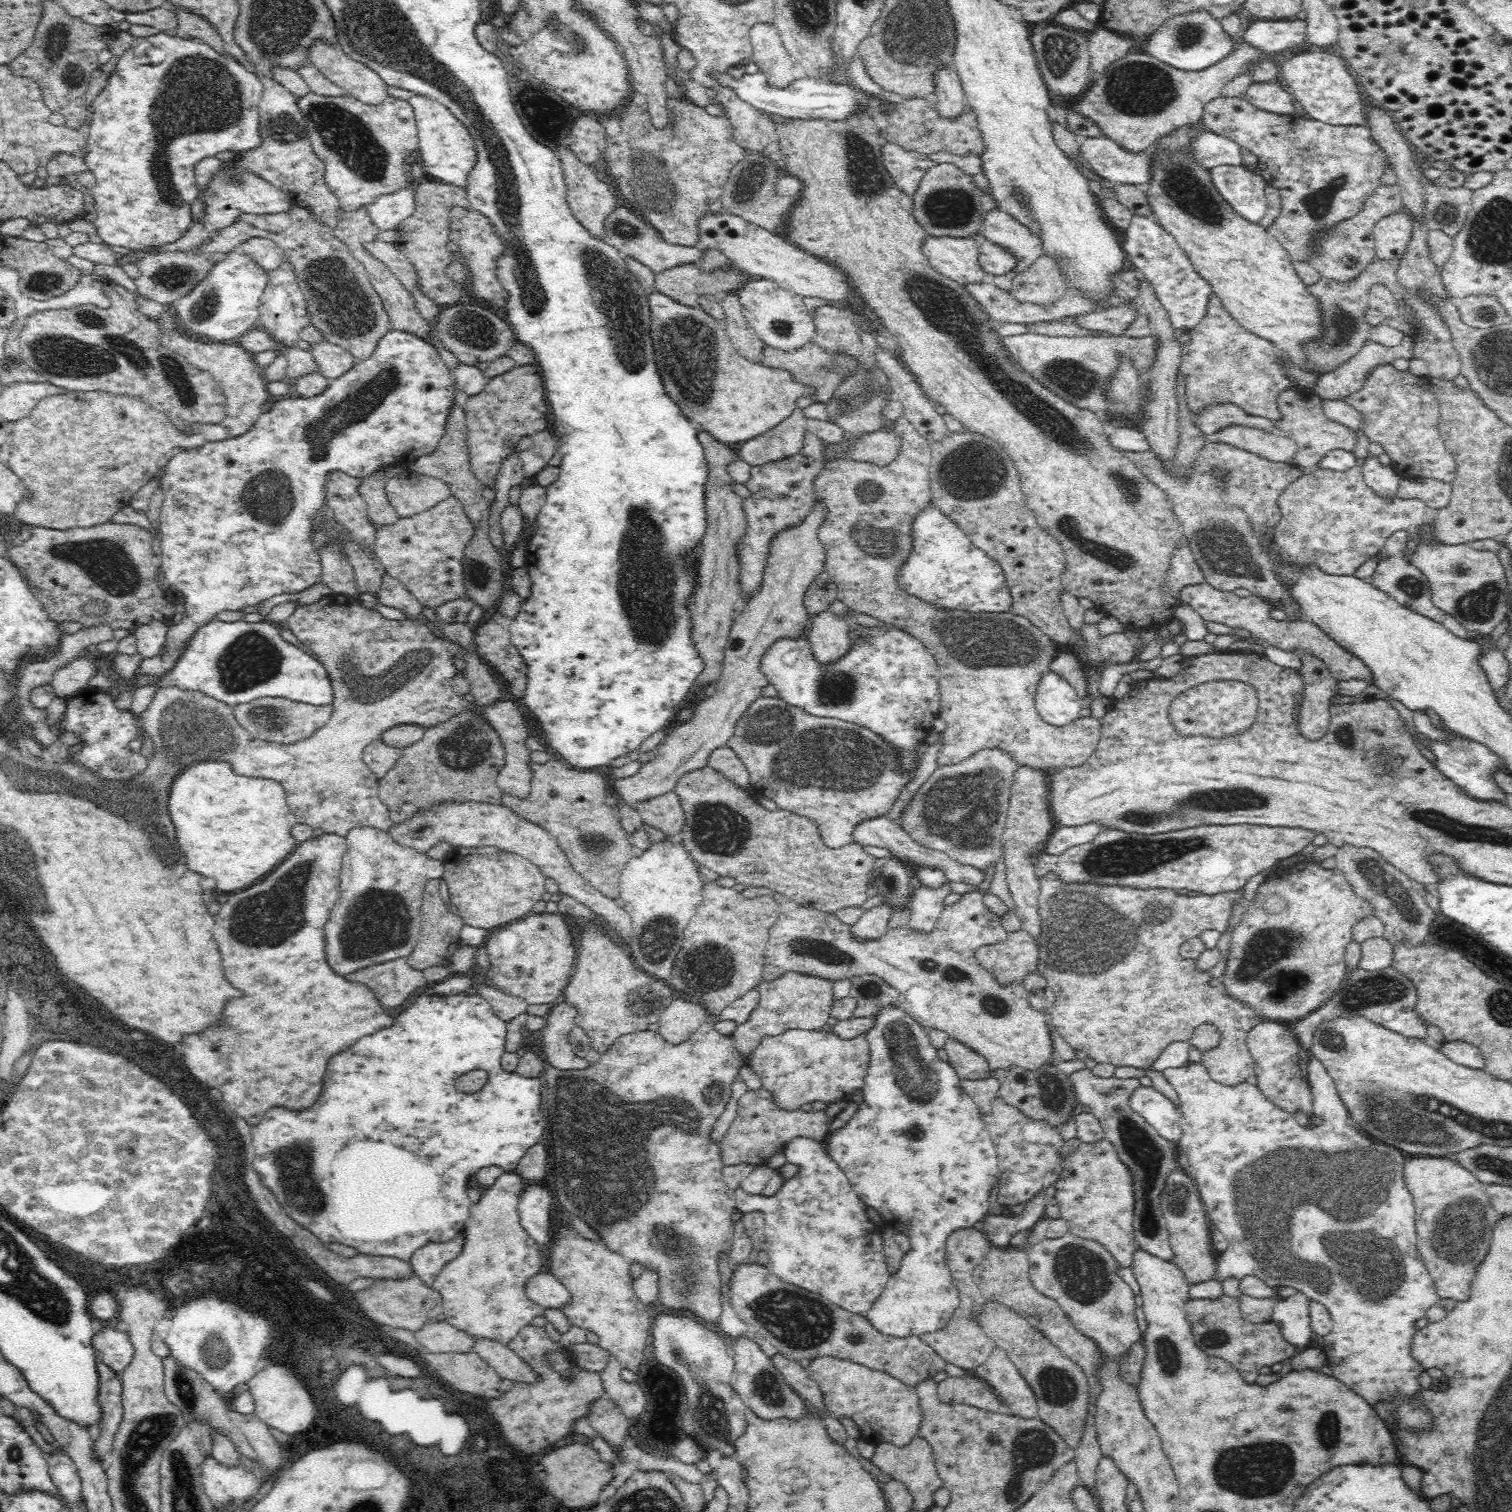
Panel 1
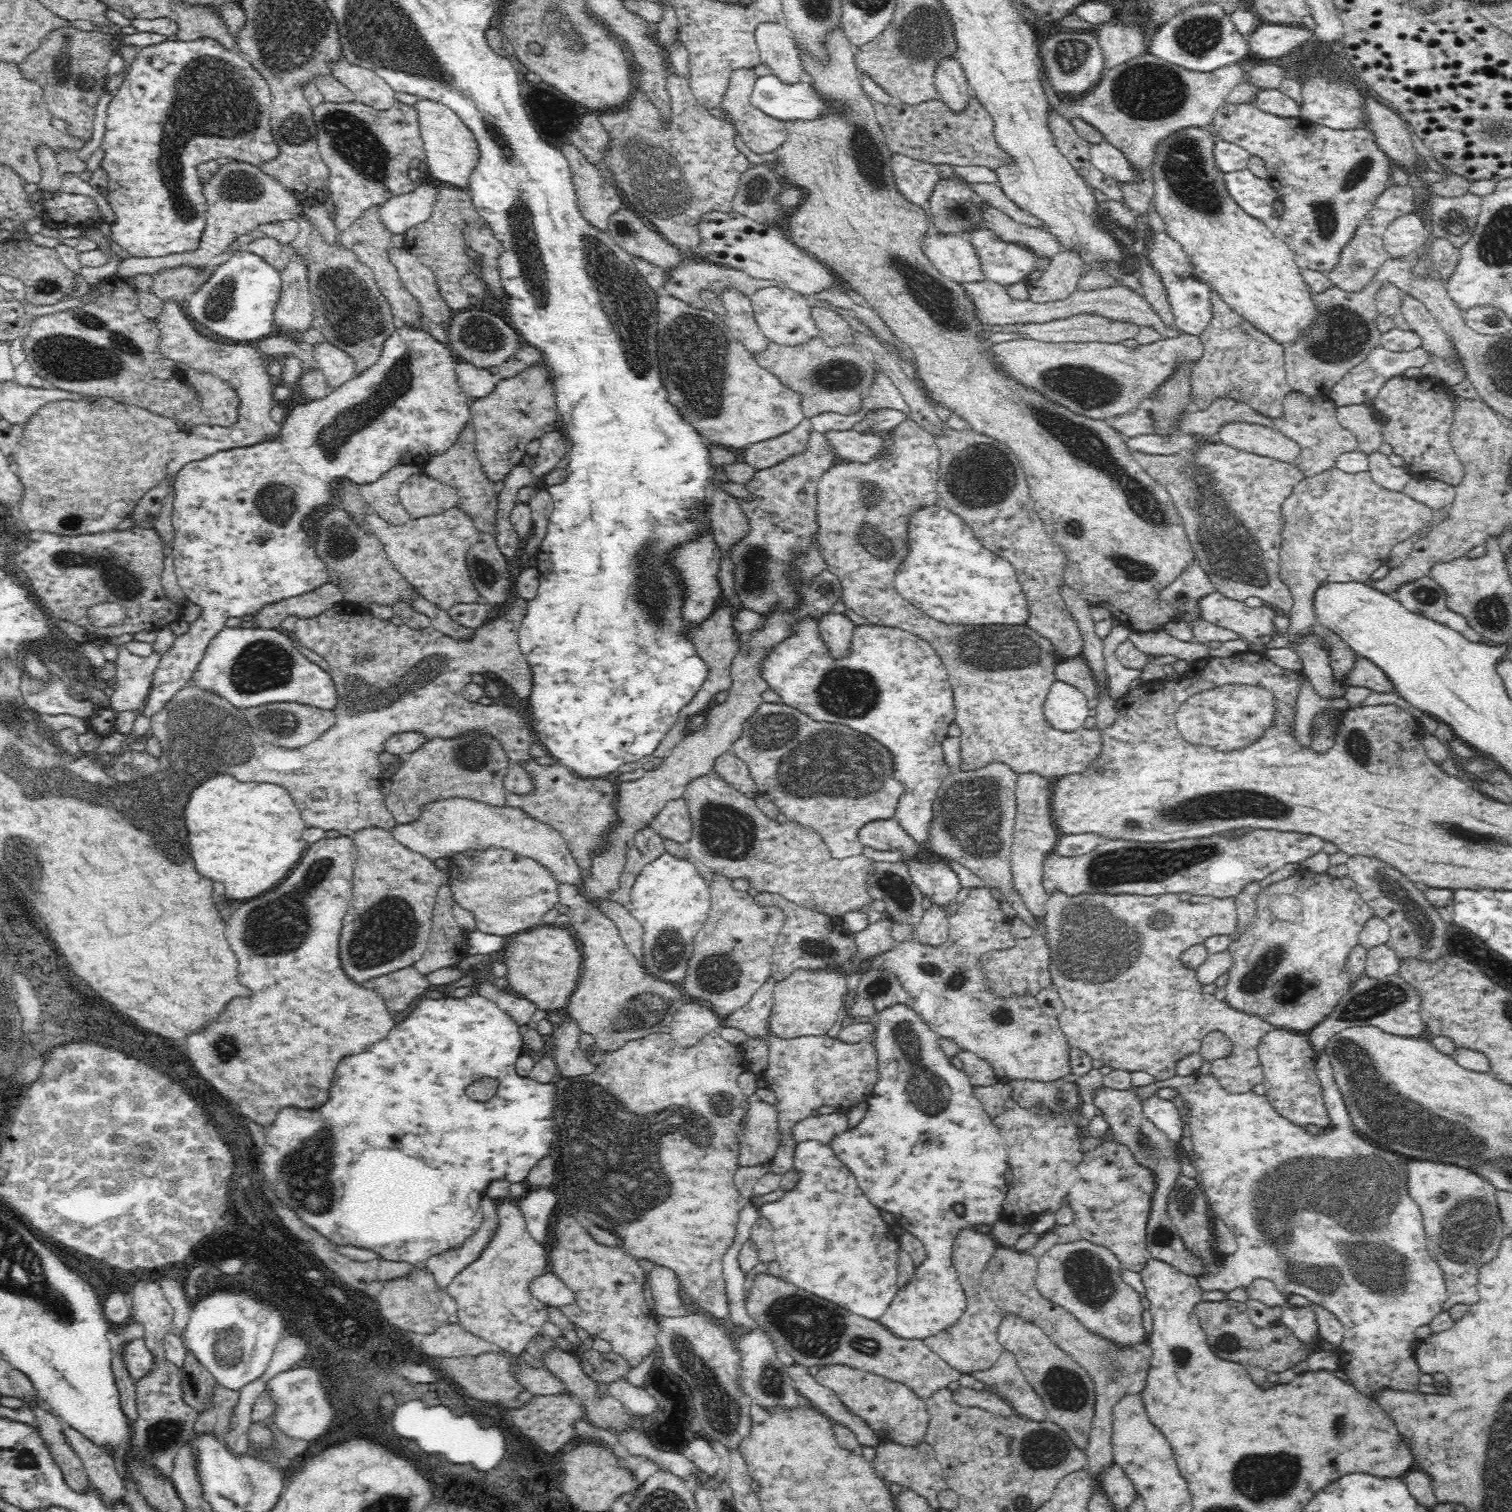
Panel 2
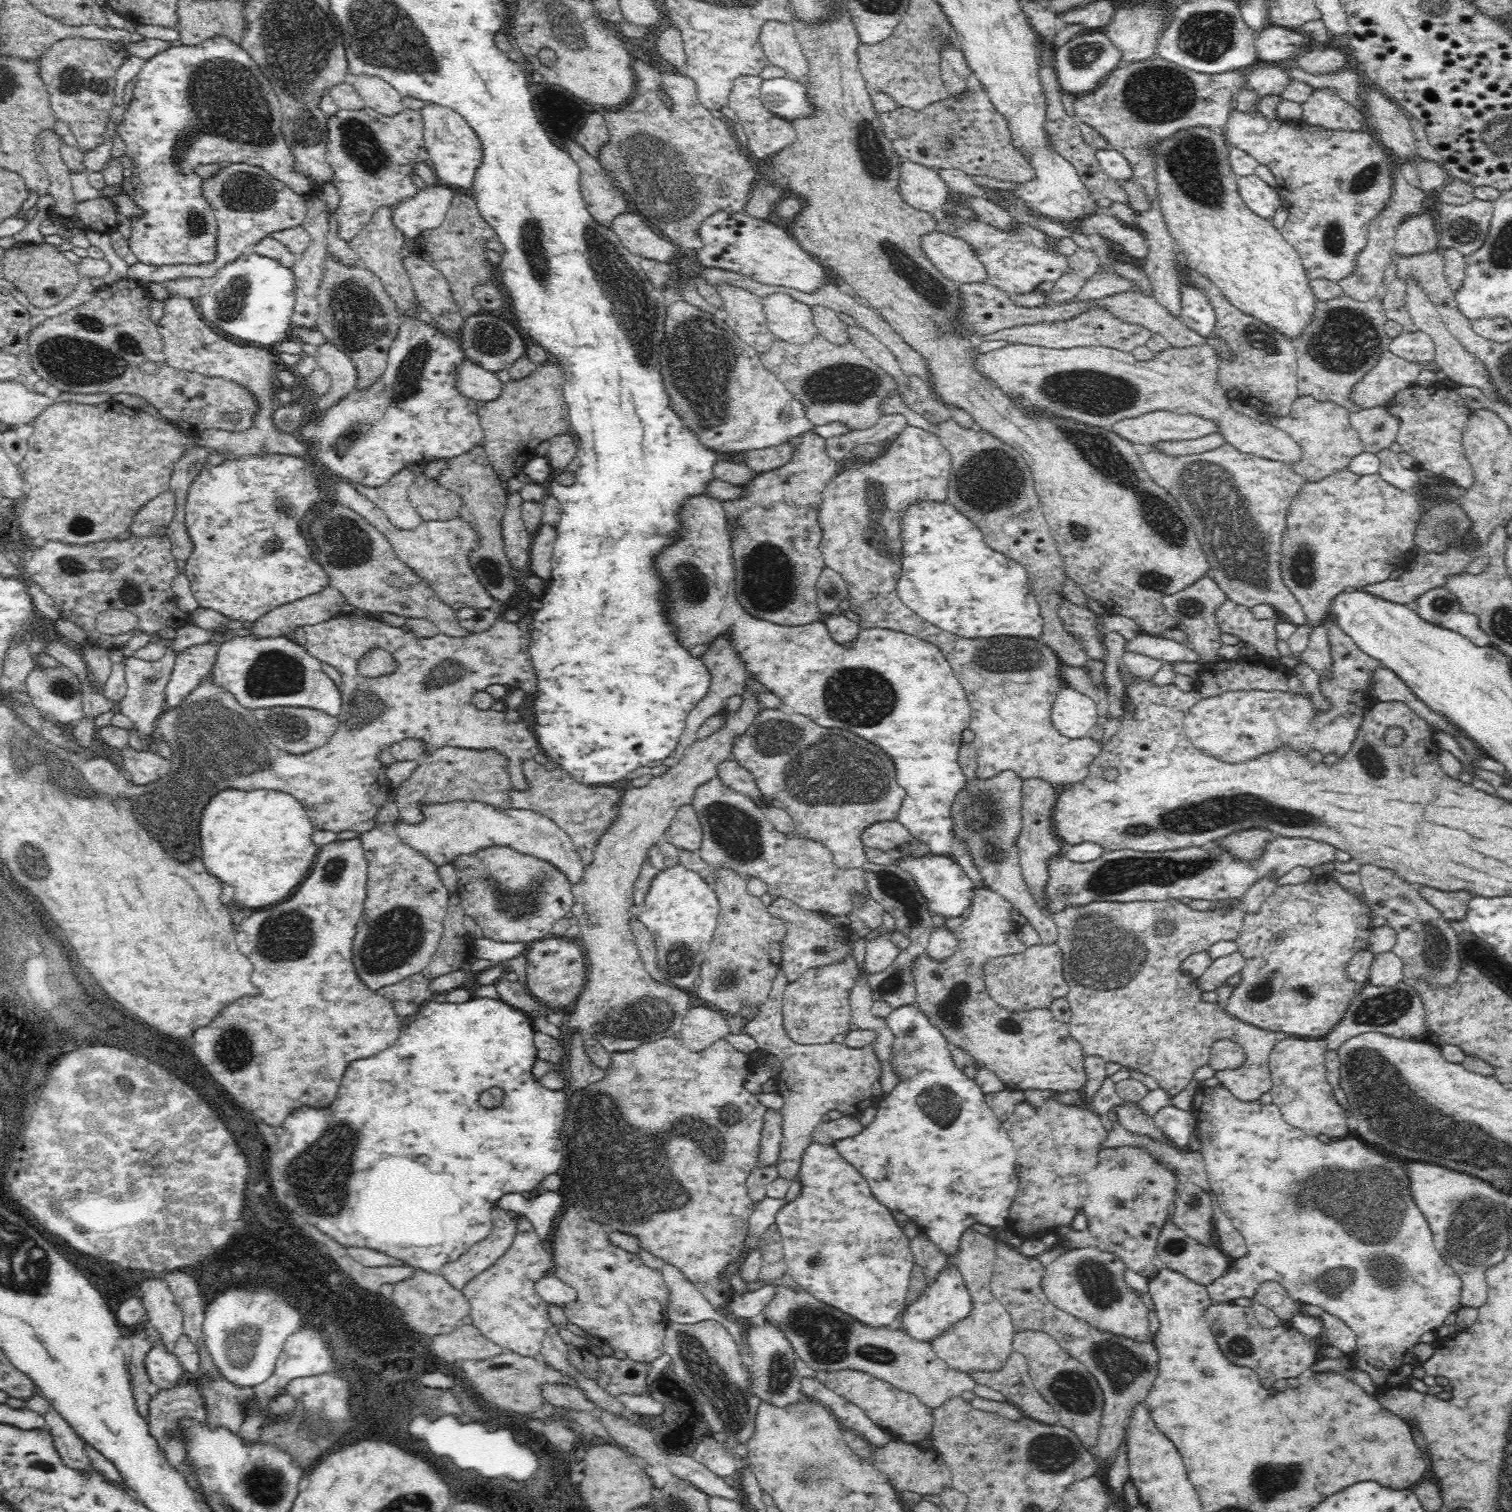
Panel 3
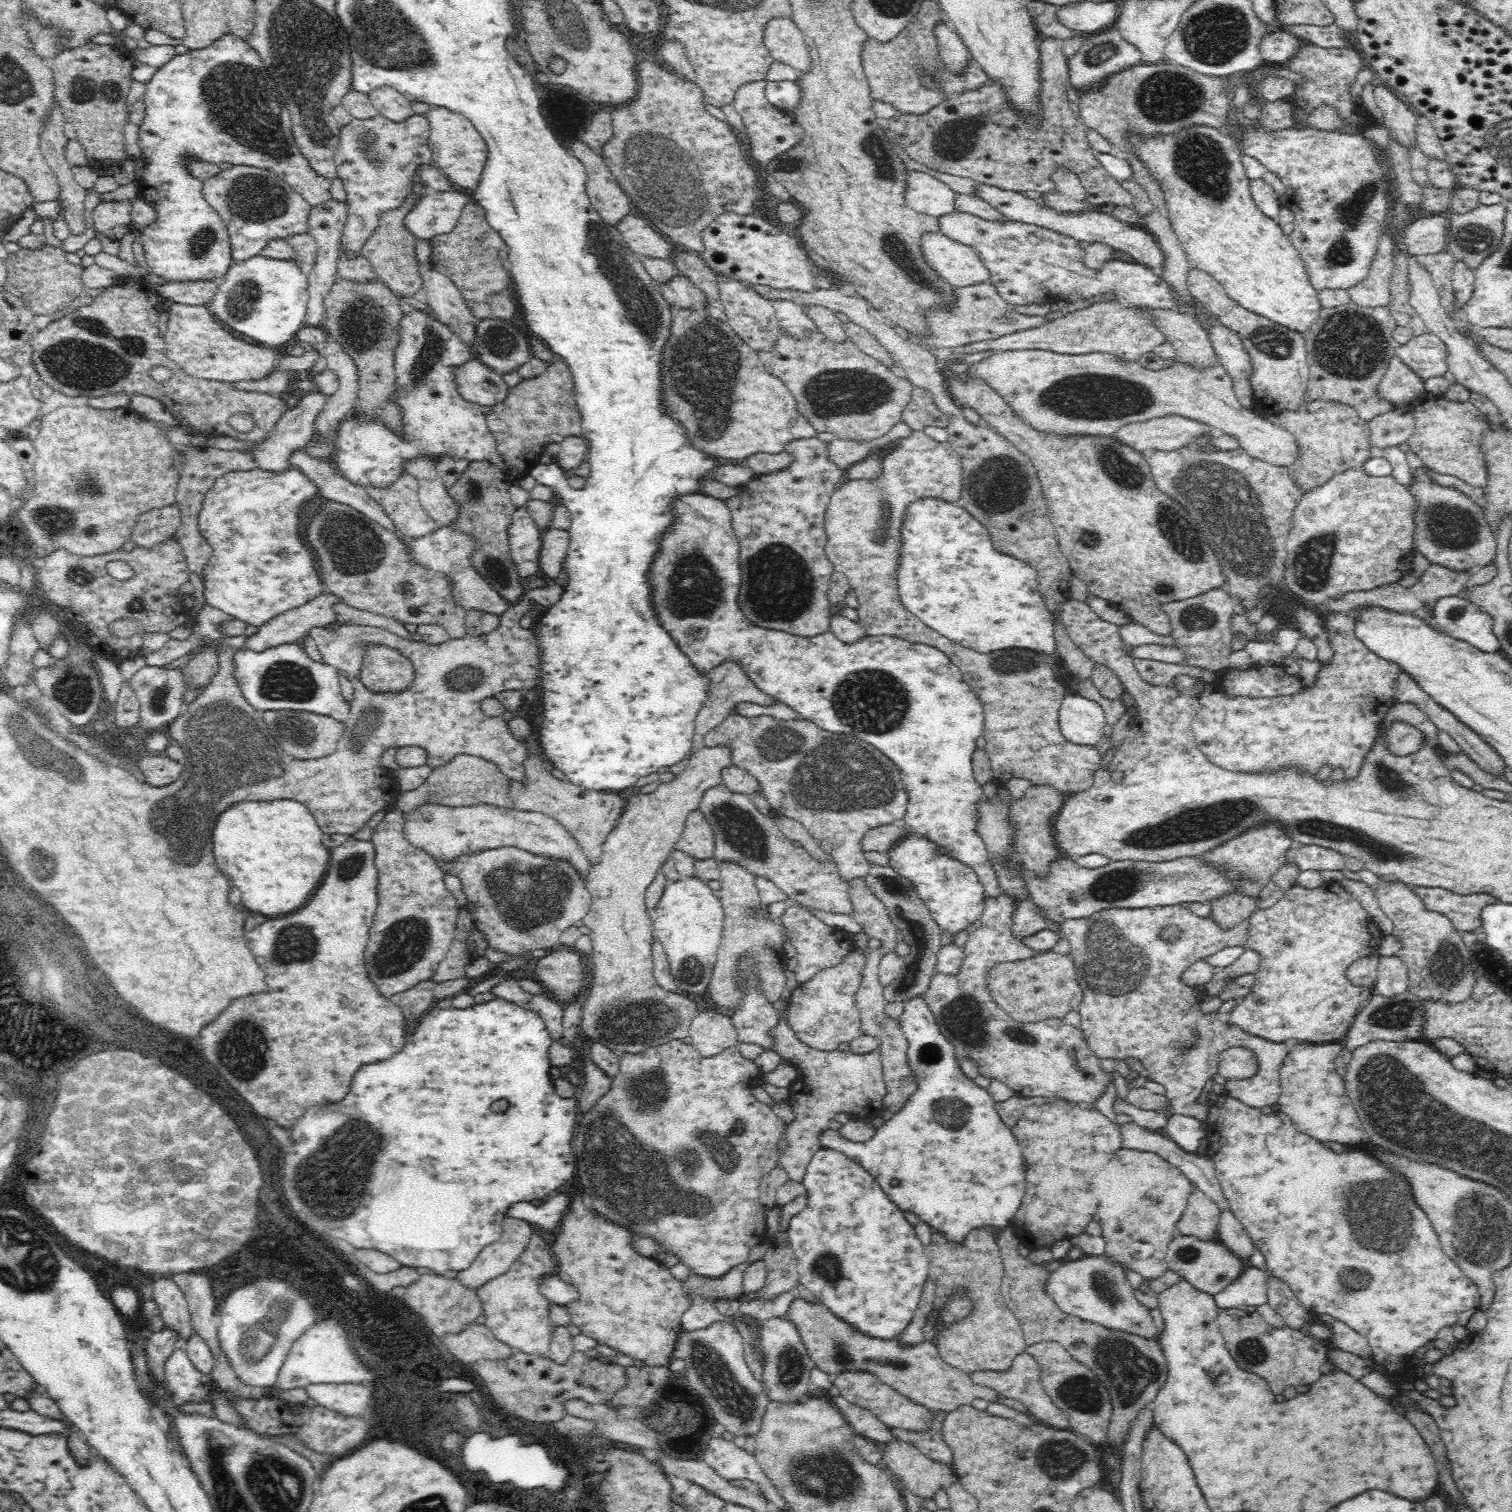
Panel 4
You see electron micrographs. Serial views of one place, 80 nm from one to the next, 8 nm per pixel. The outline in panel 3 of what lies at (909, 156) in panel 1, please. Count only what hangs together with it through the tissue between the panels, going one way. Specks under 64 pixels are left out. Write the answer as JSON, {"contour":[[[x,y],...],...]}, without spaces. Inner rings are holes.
{"contour":[[[909,160],[900,161],[898,169],[900,195],[910,207],[928,213],[932,210],[946,210],[951,192],[941,180],[937,169]]]}

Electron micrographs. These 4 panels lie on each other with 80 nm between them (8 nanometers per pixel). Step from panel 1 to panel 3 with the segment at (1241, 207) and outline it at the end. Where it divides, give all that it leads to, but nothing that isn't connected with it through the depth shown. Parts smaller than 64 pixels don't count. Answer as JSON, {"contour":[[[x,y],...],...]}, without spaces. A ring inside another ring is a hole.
{"contour":[[[1255,174],[1238,175],[1236,188],[1244,205],[1260,218],[1270,220],[1274,212],[1284,205],[1277,190],[1268,186]]]}

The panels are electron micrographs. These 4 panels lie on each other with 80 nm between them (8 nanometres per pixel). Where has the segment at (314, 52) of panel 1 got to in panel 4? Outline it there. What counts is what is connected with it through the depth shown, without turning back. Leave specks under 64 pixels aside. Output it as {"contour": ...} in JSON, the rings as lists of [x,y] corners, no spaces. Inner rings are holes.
{"contour":[[[388,85],[372,87],[365,95],[378,114],[393,121],[400,121],[415,113],[410,106],[411,101],[401,92]]]}

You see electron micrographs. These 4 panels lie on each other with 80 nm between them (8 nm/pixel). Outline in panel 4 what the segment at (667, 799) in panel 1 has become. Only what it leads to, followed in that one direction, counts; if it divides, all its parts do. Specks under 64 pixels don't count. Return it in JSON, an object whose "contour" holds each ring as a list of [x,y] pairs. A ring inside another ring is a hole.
{"contour":[[[694,809],[687,814],[683,829],[675,842],[675,848],[698,860],[711,858],[713,853],[713,832],[704,815]]]}

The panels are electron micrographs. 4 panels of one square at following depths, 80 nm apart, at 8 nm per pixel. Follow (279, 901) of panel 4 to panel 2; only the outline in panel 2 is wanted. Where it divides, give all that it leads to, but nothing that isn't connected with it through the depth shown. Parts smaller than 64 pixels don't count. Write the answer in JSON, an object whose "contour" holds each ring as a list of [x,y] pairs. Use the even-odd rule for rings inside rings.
{"contour":[[[228,772],[210,774],[188,790],[182,820],[182,828],[186,828],[186,850],[194,860],[195,872],[222,882],[226,896],[236,900],[271,889],[309,844],[302,838],[307,827],[282,786],[241,782]]]}

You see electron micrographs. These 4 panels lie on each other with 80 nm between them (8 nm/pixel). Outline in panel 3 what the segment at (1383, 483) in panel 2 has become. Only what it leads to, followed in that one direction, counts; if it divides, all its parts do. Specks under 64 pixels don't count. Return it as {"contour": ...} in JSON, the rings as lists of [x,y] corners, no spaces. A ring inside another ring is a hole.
{"contour":[[[1386,448],[1375,455],[1380,463],[1377,475],[1398,490],[1411,490],[1419,482],[1416,470],[1403,467],[1396,452]]]}

